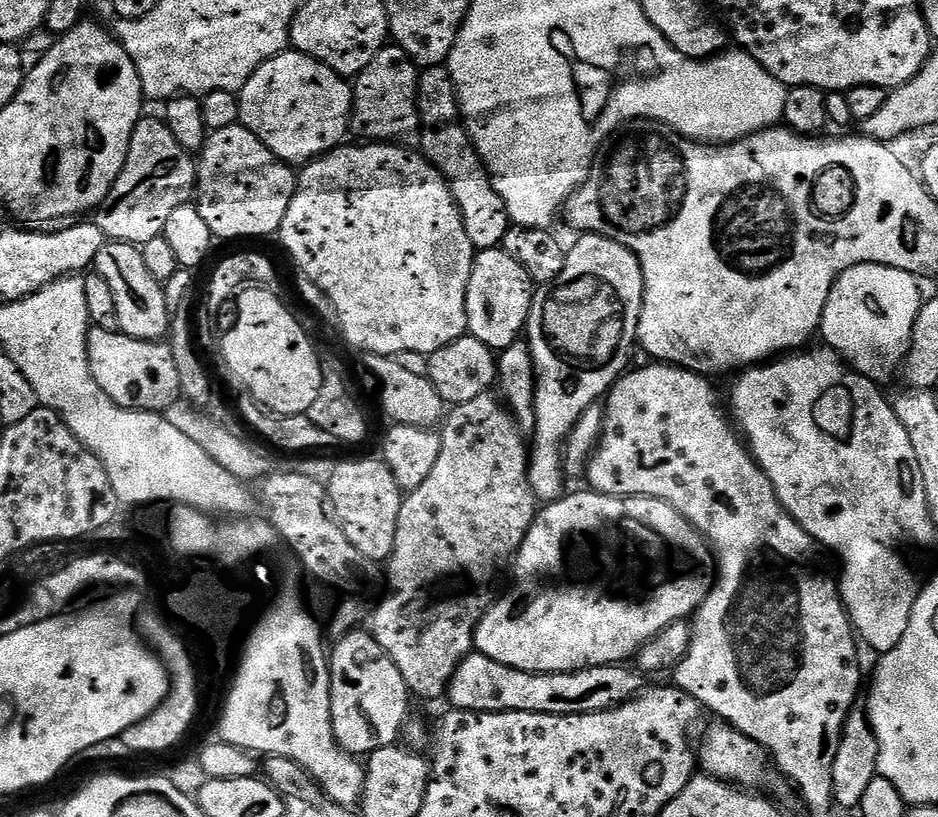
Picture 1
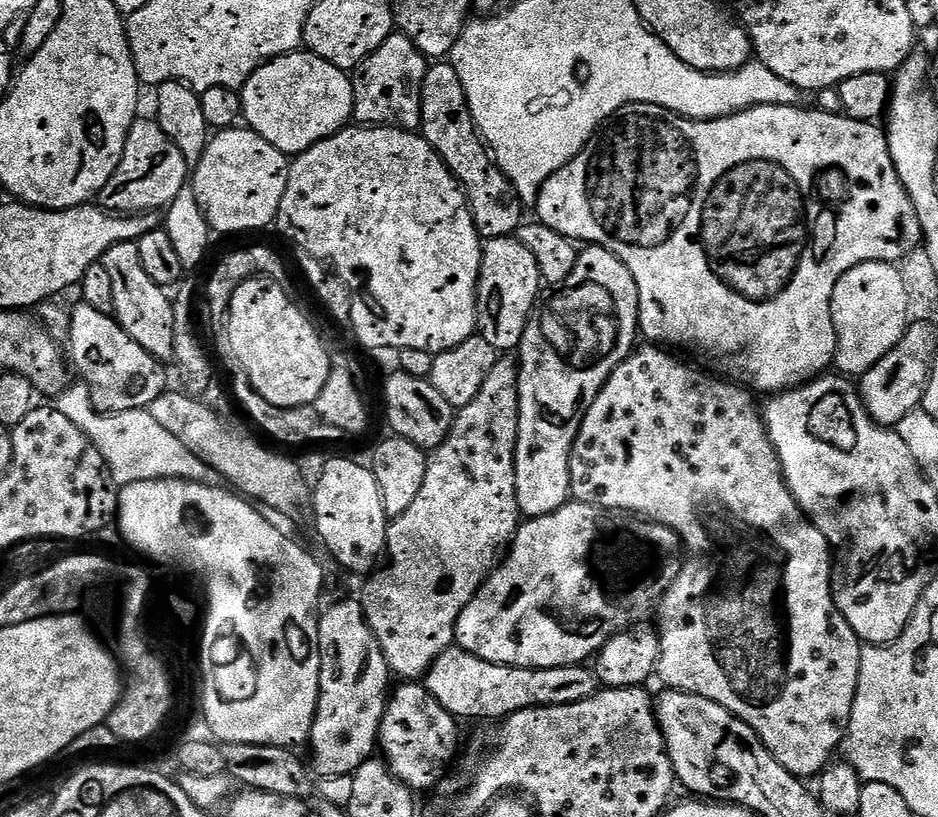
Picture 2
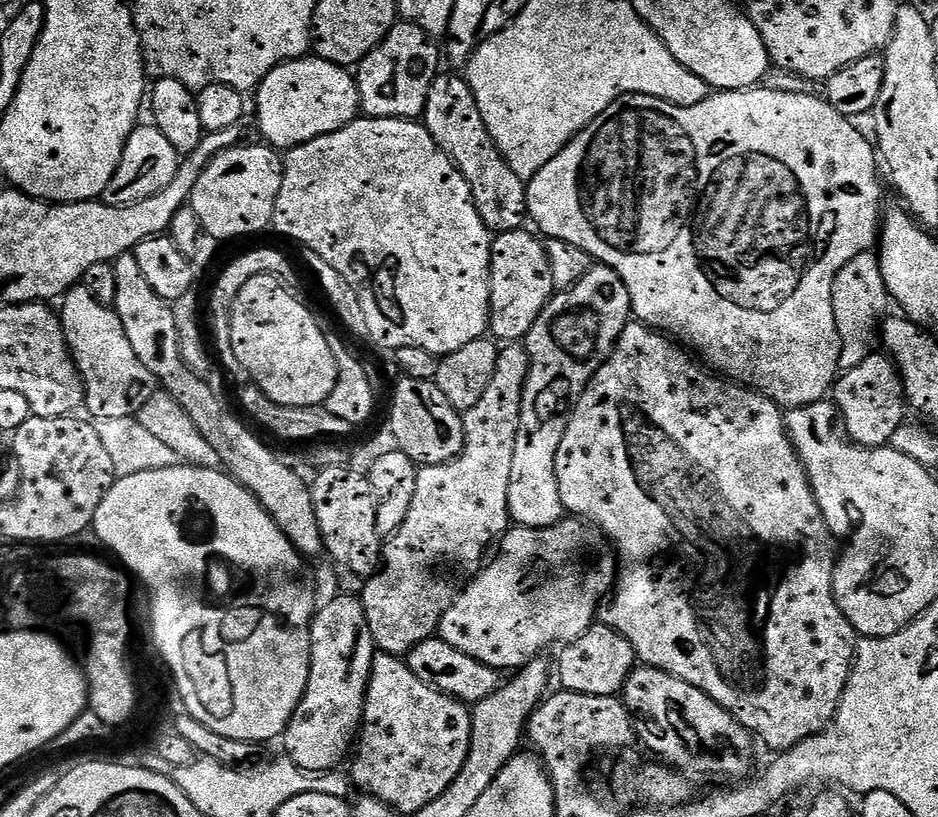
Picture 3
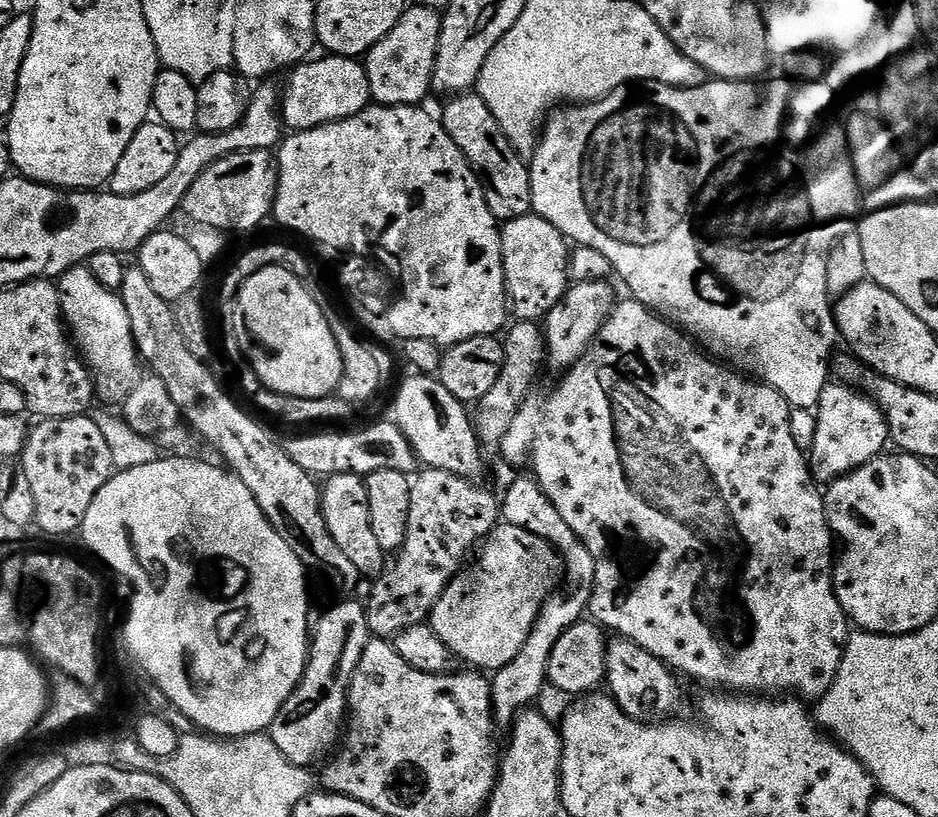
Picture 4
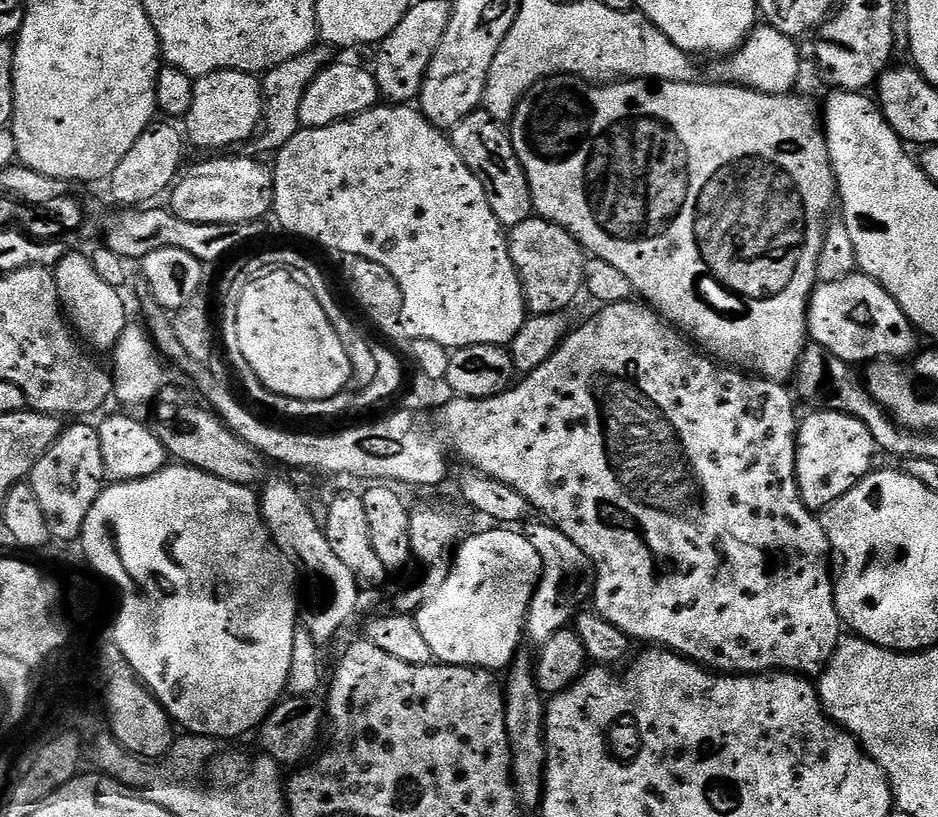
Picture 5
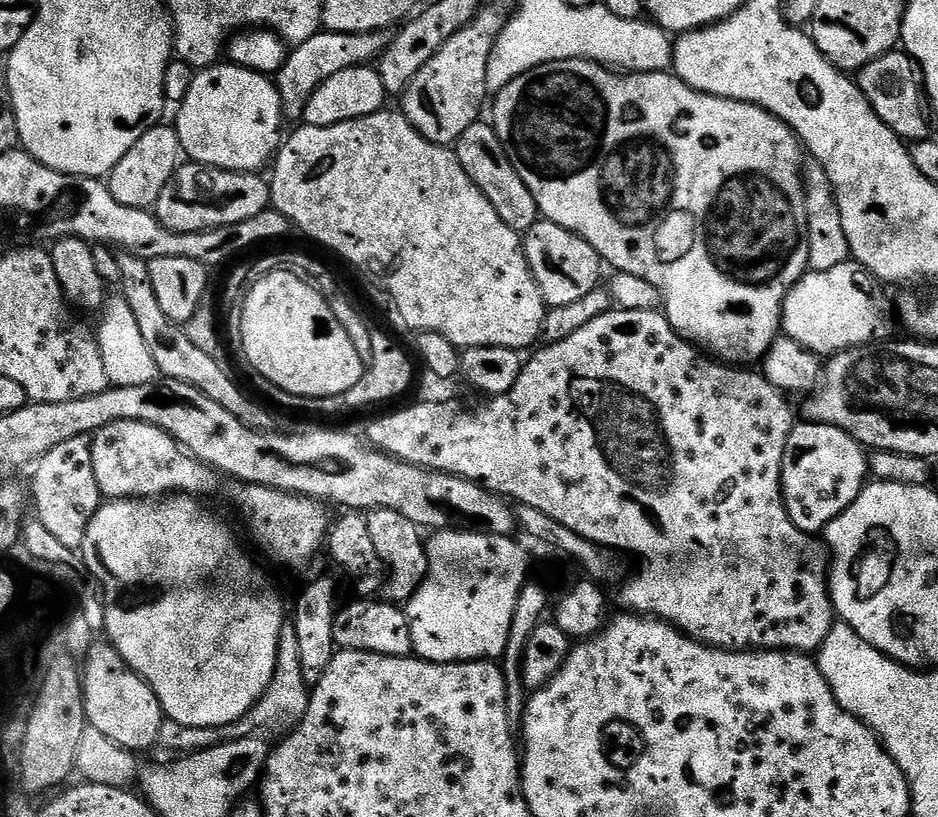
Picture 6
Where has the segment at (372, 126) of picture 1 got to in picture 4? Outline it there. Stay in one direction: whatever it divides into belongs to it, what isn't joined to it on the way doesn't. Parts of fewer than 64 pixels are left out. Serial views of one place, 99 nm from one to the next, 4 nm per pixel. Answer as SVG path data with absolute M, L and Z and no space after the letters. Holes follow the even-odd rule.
M405 7L394 30L390 30L390 34L382 38L382 42L378 42L368 51L363 66L368 72L370 94L377 105L397 108L425 103L428 92L433 91L432 75L438 58L441 23L442 16L437 9Z

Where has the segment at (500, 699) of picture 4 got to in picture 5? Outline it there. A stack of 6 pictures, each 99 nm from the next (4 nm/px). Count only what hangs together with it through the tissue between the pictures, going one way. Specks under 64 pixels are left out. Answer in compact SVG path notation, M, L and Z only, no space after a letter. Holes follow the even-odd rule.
M547 522L539 523L529 523L523 529L523 534L530 542L530 546L534 546L534 550L538 550L538 558L542 558L544 567L536 593L532 595L526 621L527 639L528 637L532 639L533 645L536 646L544 644L554 634L558 634L573 623L578 611L576 603L579 602L580 595L584 592L584 583L587 580L589 583L590 573L594 568L592 557L587 556L578 546L574 546L574 542L570 538L566 538L566 534L562 534L562 530L558 530Z

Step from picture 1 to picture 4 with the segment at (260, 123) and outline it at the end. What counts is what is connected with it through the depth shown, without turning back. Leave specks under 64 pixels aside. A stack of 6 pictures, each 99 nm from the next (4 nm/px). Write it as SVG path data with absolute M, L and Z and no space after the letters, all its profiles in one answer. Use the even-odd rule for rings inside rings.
M324 54L321 57L321 60L312 58L293 67L288 85L286 83L283 85L280 115L284 121L285 129L291 130L293 133L308 132L311 128L321 128L323 124L337 124L339 120L349 120L351 116L357 116L359 112L373 103L368 72L359 59L331 54Z

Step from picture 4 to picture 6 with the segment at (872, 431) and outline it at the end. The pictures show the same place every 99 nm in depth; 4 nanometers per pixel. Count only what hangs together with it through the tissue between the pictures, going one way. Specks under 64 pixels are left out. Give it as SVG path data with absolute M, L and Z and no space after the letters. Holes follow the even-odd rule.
M797 423L784 447L780 462L780 494L784 511L803 532L819 533L858 498L866 486L869 459L865 449L838 426Z

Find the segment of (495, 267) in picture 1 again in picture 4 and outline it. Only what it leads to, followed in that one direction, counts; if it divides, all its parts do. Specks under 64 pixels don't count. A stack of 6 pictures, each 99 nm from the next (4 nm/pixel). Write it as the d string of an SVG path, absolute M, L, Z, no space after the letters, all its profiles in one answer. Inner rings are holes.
M535 214L507 221L501 227L500 241L511 315L520 322L543 321L570 287L569 241L553 224Z

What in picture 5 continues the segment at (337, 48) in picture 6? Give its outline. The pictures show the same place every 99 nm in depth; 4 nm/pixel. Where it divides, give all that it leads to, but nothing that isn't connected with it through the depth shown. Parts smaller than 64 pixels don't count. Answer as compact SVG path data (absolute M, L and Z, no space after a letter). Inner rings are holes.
M313 50L304 52L298 58L290 58L290 62L282 62L278 66L268 69L262 76L262 91L264 93L264 114L260 127L250 141L250 147L256 152L280 152L301 130L300 111L302 98L306 90L314 82L314 78L329 63L327 51Z

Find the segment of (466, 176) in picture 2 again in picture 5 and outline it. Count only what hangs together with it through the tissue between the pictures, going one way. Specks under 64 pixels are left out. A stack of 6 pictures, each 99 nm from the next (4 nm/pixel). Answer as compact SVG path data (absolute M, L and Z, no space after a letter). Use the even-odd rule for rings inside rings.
M474 111L450 129L450 139L462 162L466 162L478 182L482 182L482 190L486 190L486 202L490 202L490 210L494 210L494 218L498 218L501 228L511 230L533 219L532 191L526 170L522 162L518 162L509 129L501 121L494 119L489 112Z

